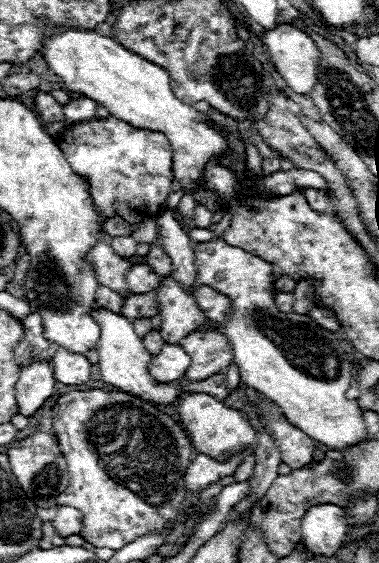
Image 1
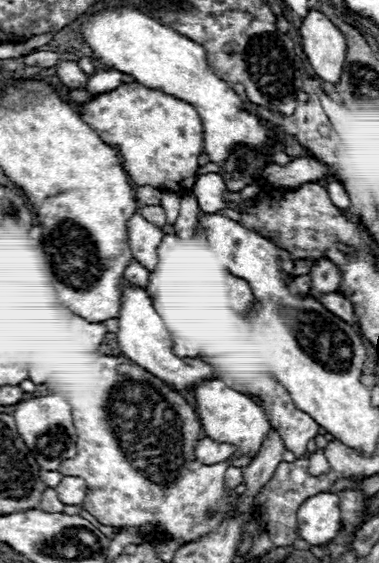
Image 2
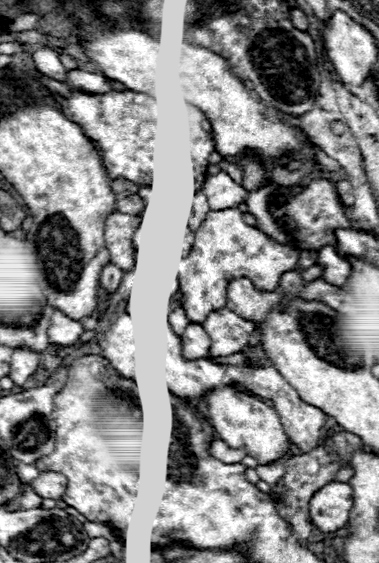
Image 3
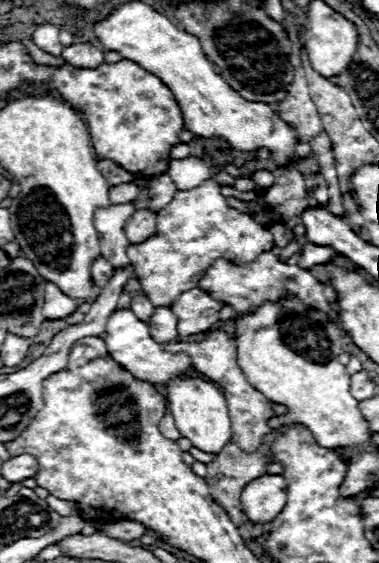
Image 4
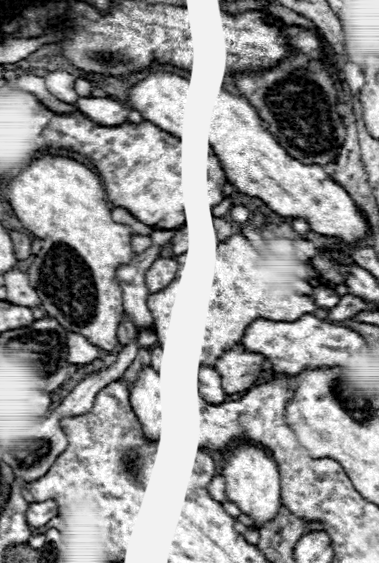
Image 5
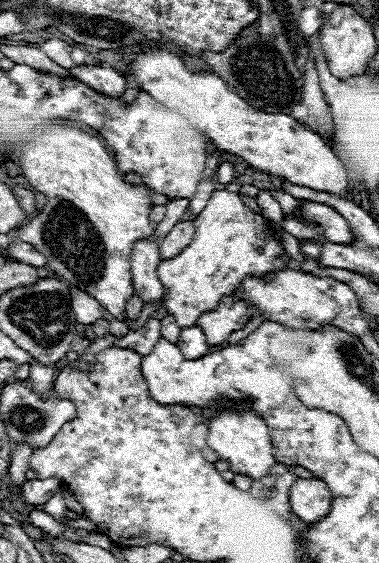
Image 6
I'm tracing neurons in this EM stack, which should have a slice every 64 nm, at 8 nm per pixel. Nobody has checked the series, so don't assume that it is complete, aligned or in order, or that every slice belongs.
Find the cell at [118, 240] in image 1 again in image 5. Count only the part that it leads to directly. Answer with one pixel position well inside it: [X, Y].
[139, 244]

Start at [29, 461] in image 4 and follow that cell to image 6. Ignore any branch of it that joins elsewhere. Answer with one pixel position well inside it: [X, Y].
[38, 491]

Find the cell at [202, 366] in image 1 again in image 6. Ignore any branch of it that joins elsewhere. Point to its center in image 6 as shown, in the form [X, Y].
[230, 316]

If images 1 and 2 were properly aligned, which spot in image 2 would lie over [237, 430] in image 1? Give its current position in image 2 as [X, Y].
[245, 414]

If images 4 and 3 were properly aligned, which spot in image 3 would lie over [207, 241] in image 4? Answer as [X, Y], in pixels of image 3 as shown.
[233, 261]

